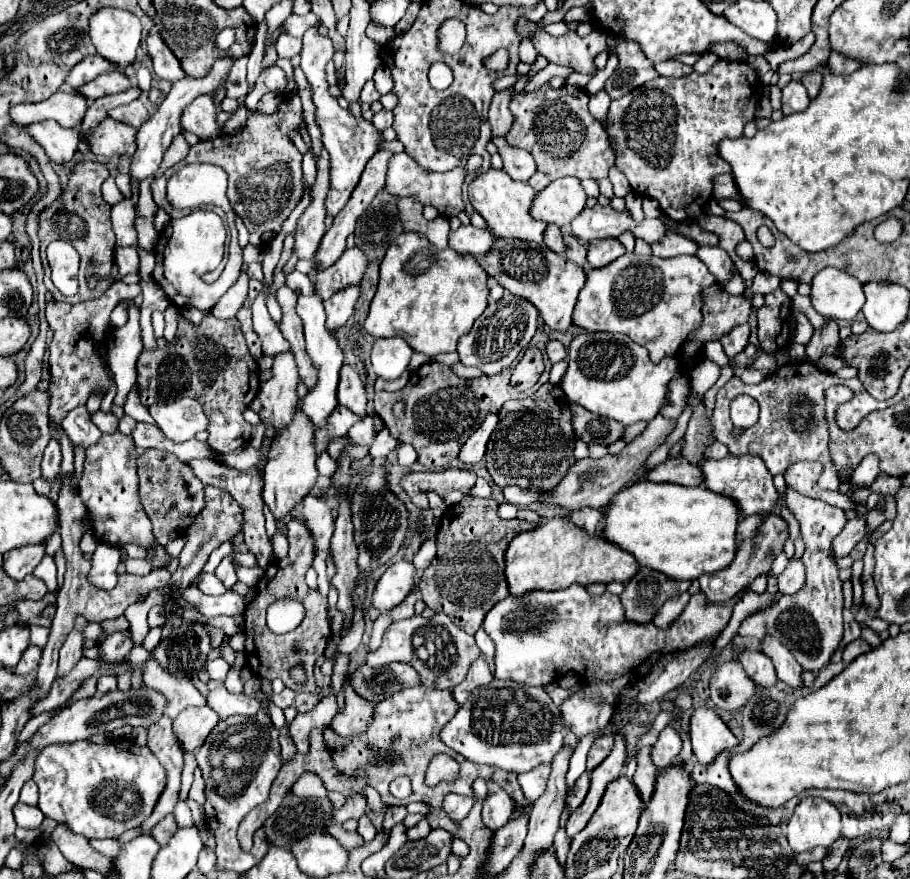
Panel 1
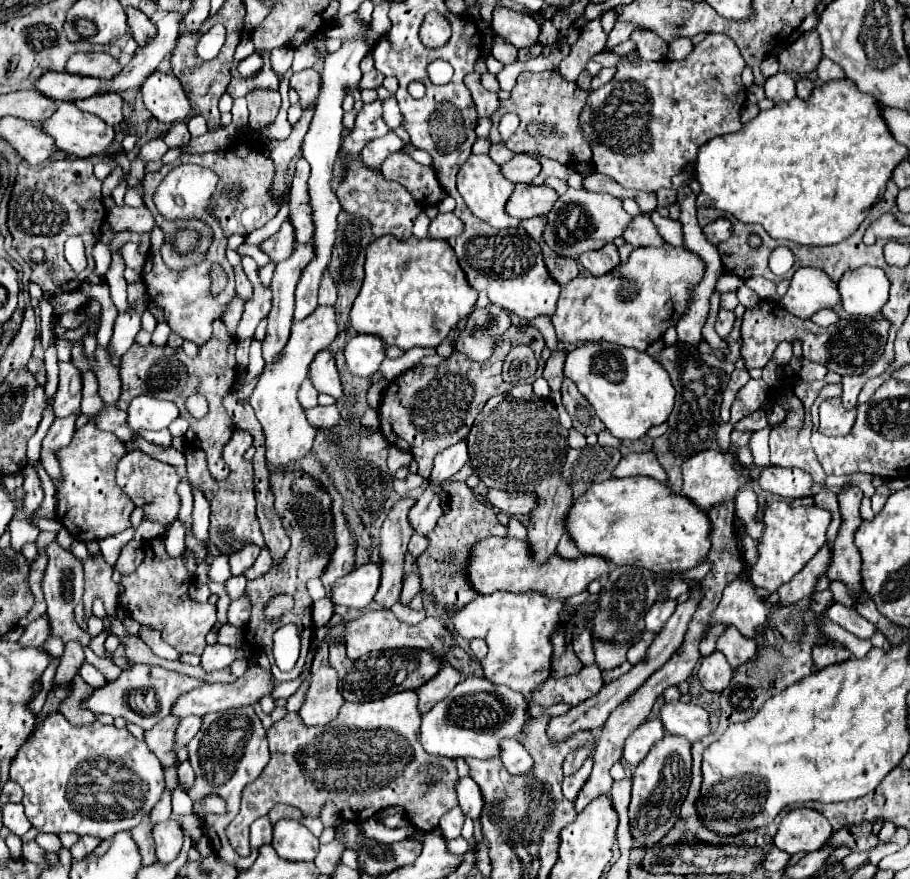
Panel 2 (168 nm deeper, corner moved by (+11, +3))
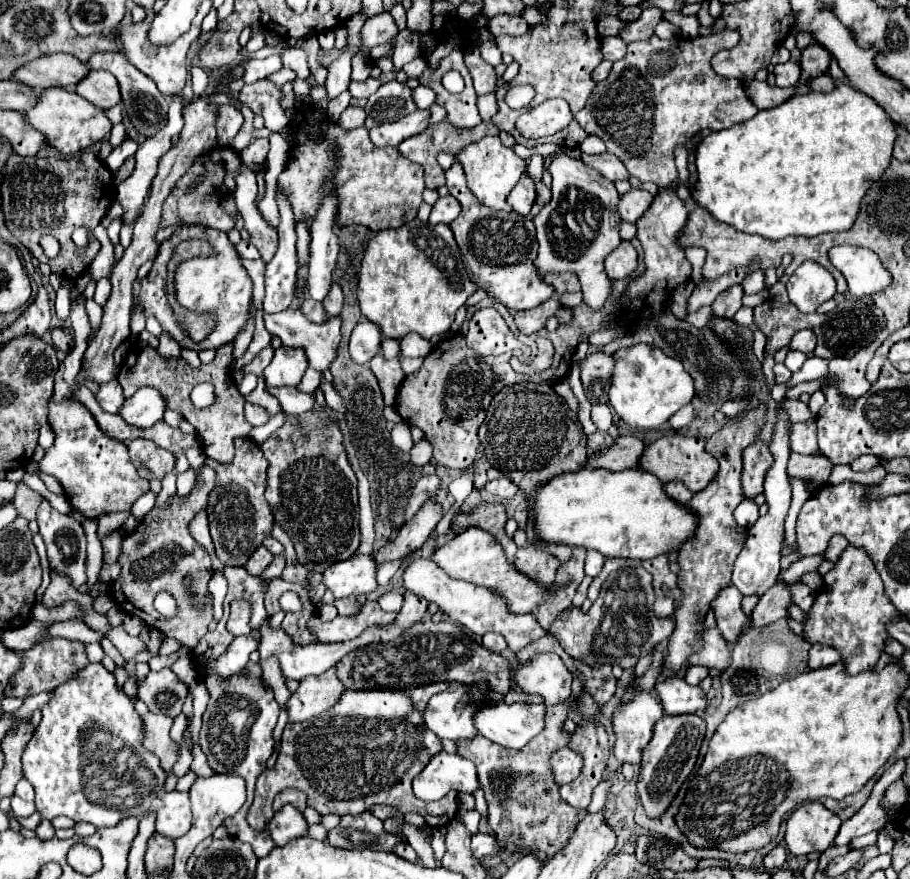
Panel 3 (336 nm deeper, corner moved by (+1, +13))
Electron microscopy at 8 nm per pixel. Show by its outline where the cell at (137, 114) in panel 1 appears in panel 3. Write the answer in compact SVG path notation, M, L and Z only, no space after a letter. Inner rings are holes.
M90 71L90 75L76 85L76 93L100 109L110 109L122 101L118 81L108 71Z

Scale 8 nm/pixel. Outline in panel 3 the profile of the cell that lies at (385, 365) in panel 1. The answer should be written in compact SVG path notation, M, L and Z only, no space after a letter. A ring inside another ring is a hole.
M362 319L350 337L350 357L358 365L366 365L378 351L382 343L382 331L378 331L378 325L370 323L368 319Z

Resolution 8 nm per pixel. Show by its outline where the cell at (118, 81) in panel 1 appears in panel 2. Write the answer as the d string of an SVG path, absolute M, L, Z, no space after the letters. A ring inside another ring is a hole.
M46 71L34 81L34 89L44 97L52 97L54 101L76 101L98 93L100 81L66 71Z

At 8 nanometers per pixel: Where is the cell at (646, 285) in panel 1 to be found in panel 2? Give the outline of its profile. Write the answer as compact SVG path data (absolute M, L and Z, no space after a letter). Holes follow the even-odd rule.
M664 243L662 247L636 247L630 253L630 261L616 267L614 273L604 277L592 277L588 271L578 273L562 291L556 303L556 311L550 317L558 341L570 345L582 345L586 341L612 341L616 345L634 347L638 351L646 351L656 337L662 337L670 325L676 325L688 309L688 285L696 281L696 273L700 273L700 261L692 257L692 253L684 253L684 247L674 247Z

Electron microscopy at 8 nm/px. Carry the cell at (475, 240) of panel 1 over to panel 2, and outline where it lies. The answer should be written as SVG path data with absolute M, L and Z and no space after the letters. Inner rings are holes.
M438 213L434 219L430 219L428 235L434 239L450 239L452 235L460 235L462 221L456 219L454 213Z

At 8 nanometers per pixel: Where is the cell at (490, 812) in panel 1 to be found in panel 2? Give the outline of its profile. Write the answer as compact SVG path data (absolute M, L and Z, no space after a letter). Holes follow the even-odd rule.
M460 777L456 783L456 797L460 809L472 819L480 817L482 809L482 797L480 797L480 787L470 779L470 777Z

